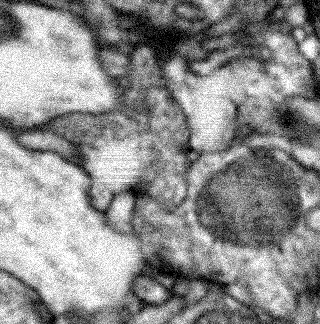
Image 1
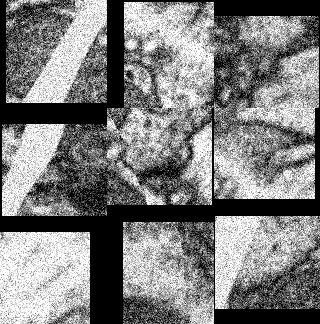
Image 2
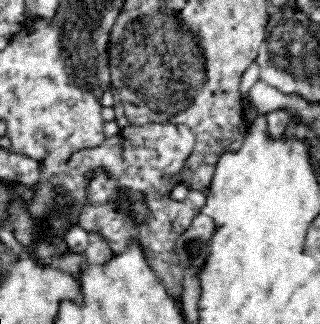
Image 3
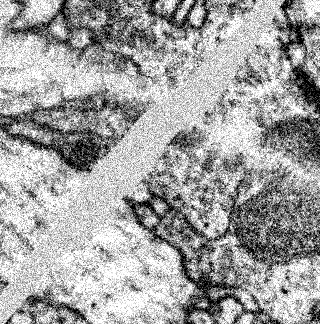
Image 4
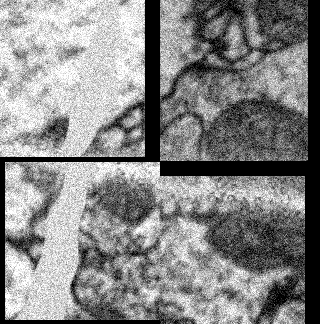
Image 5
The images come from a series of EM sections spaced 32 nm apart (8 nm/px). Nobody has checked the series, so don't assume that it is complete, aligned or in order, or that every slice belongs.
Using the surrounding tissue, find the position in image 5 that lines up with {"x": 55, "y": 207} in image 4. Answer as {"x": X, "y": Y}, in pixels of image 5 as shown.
{"x": 41, "y": 77}

